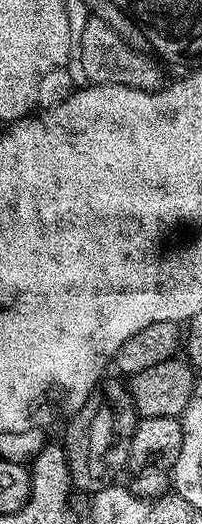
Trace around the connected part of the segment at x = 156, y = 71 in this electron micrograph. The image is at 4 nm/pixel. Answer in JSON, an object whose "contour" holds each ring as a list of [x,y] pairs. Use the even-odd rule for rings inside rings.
{"contour":[[[93,16],[87,19],[82,26],[82,35],[79,38],[77,35],[76,38],[76,62],[78,58],[87,83],[100,86],[131,86],[137,90],[157,90],[163,85],[163,67],[149,53],[141,54],[134,44],[122,38],[104,20]]]}

